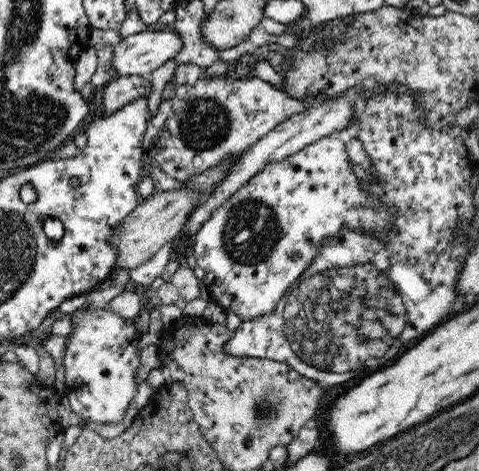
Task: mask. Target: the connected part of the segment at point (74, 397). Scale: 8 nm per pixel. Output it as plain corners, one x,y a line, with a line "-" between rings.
86,303
85,309
82,306
72,315
72,329
65,337
66,352
62,360
69,409
79,416
81,430
88,429
88,422
119,424
140,384
135,379
141,362
137,346
142,333
136,328
134,319
122,318
108,307
89,309

